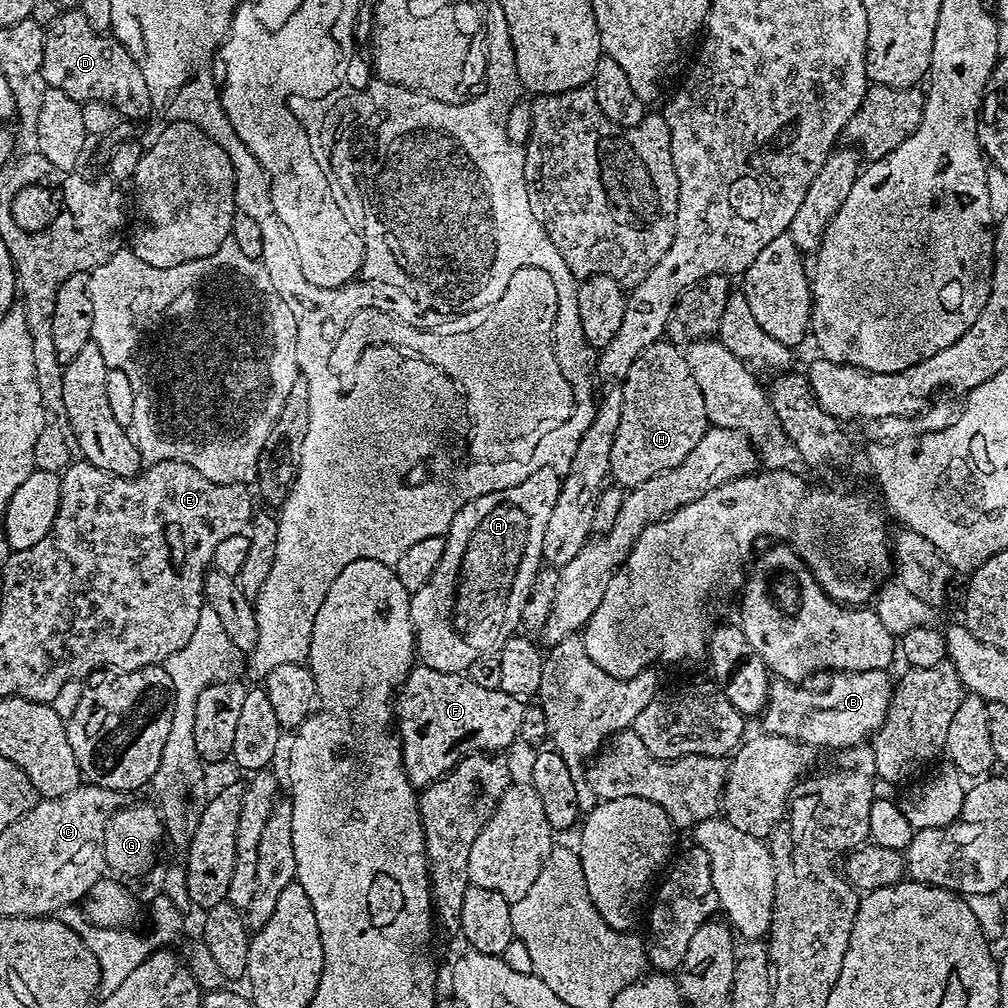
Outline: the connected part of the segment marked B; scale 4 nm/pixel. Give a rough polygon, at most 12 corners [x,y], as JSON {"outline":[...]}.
{"outline":[[885,669],[811,692],[777,679],[763,731],[813,749],[852,748],[892,705]]}

